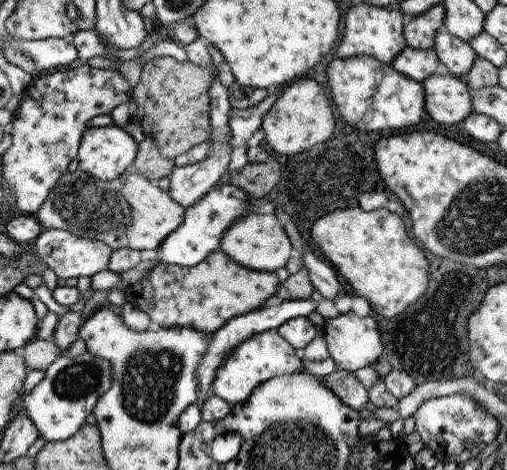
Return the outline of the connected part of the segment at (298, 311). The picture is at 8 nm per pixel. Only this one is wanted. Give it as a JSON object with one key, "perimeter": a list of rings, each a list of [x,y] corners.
{"perimeter":[[[310,299],[285,300],[282,301],[281,304],[268,308],[260,307],[254,311],[247,312],[247,314],[241,314],[241,316],[237,316],[237,318],[231,318],[231,320],[227,320],[223,326],[216,328],[211,333],[211,339],[209,339],[209,345],[207,345],[203,357],[201,357],[201,363],[196,366],[194,371],[194,378],[198,383],[194,404],[201,406],[213,396],[212,383],[214,380],[214,372],[219,369],[220,363],[223,362],[223,358],[225,358],[239,342],[243,342],[243,340],[249,338],[251,334],[257,334],[257,332],[263,332],[263,330],[276,329],[279,324],[291,318],[306,317],[311,311],[315,311],[315,306],[315,302]]]}

